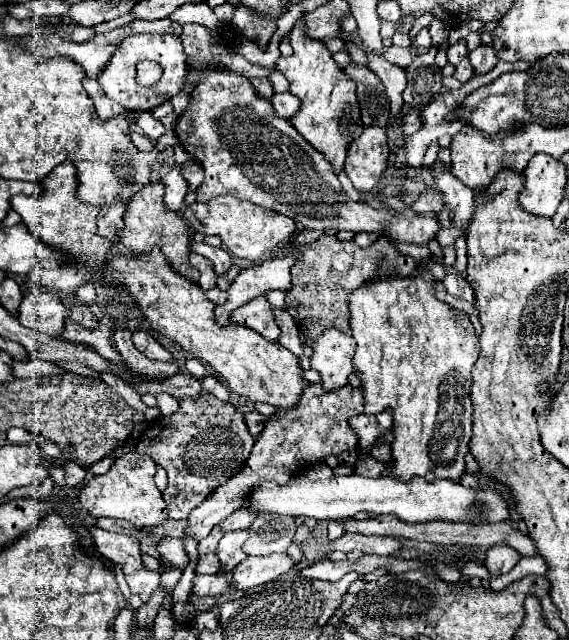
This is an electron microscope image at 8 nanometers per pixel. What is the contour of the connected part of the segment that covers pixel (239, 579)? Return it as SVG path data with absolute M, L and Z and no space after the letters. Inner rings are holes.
M271 554L271 556L251 556L245 558L231 574L233 574L233 588L235 590L249 590L279 578L281 574L293 568L293 560L287 554Z

